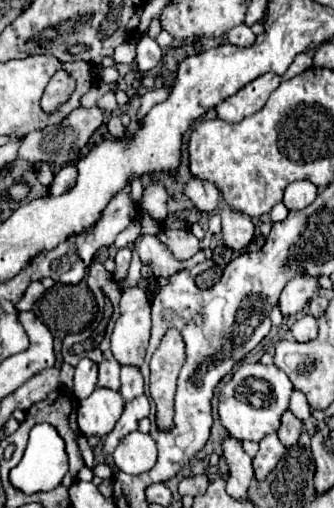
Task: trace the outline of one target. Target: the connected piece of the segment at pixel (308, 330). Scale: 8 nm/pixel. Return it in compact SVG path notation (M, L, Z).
M310 314L298 318L292 326L292 334L298 342L308 342L308 340L314 340L318 336L318 320Z

